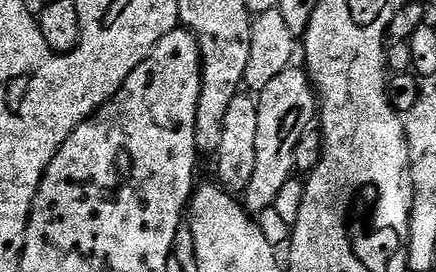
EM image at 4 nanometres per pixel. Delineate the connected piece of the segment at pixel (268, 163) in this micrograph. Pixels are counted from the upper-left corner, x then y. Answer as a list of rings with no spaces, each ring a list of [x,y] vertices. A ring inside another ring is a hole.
[[[300,66],[297,67],[285,67],[256,96],[259,125],[255,136],[255,173],[251,177],[251,185],[247,185],[243,193],[243,206],[254,217],[272,207],[283,185],[294,178],[296,146],[319,119],[319,100],[313,82]]]

